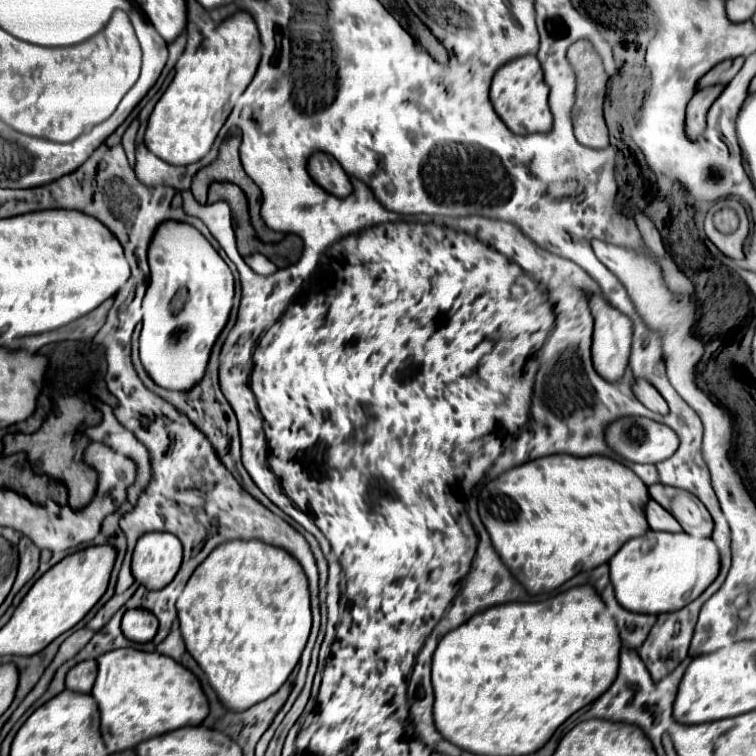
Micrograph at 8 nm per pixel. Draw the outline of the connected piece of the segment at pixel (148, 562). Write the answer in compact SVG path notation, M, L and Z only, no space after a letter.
M149 531L139 537L131 571L139 585L147 589L163 589L173 581L183 559L181 541L165 531Z

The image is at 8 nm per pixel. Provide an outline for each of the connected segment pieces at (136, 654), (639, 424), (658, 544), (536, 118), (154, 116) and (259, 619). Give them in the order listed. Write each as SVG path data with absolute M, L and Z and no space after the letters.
M115 649L101 655L91 695L99 705L101 737L109 753L133 749L145 739L185 725L199 725L209 713L207 697L189 669L171 657L137 649Z
M621 417L609 423L605 429L605 441L617 455L633 463L659 463L671 457L679 447L679 439L673 429L647 417Z
M647 531L641 537L629 539L611 559L609 559L609 577L615 589L615 597L621 607L633 613L669 613L679 611L691 601L695 601L719 573L719 551L709 537L693 537L685 531L681 533L663 533Z
M523 55L523 57L511 59L509 63L501 65L495 71L495 77L491 83L491 103L497 115L513 133L529 135L529 133L549 131L553 125L553 117L549 111L547 99L549 99L549 87L543 79L543 69L535 55Z
M239 11L233 17L225 19L215 29L215 33L201 43L201 47L197 49L193 59L175 73L171 85L167 87L163 97L157 101L157 105L149 117L149 123L147 123L145 147L153 155L163 159L165 163L175 165L175 167L185 167L185 165L191 165L191 163L197 163L199 159L203 159L211 151L211 145L213 145L219 129L227 121L235 101L251 83L251 79L257 71L259 59L261 59L261 39L259 39L259 31L257 31L253 17L245 11Z
M259 539L225 541L189 577L177 599L177 615L187 651L205 671L221 705L241 713L277 693L299 663L311 629L307 577L297 559L281 547L267 545Z

